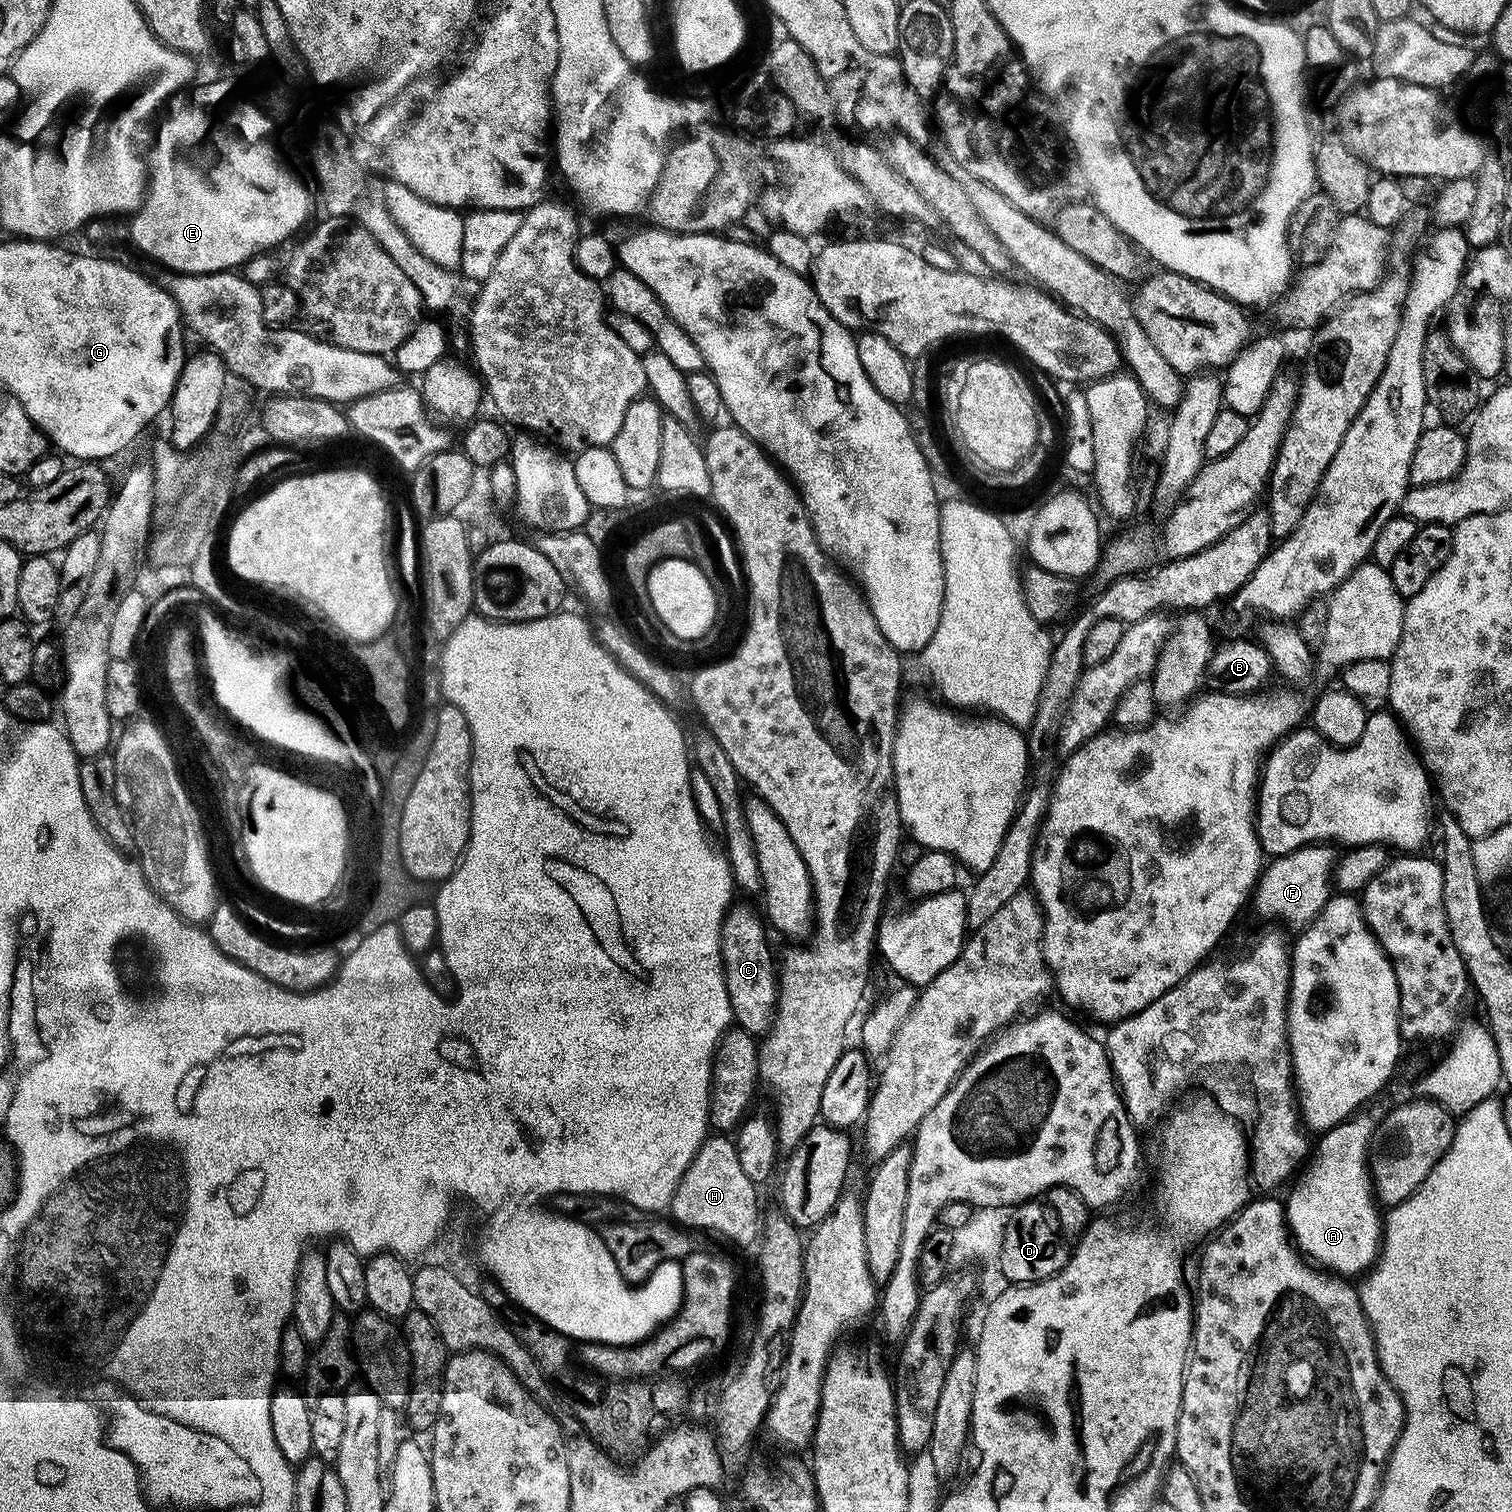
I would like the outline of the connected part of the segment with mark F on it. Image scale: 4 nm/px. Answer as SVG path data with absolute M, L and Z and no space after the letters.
M1331 843L1307 844L1290 854L1273 856L1265 863L1254 889L1254 904L1268 916L1285 920L1295 930L1313 924L1334 895L1333 872L1338 852Z

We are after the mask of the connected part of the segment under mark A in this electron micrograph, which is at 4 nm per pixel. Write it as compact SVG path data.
M1357 1114L1342 1121L1338 1126L1323 1133L1317 1139L1320 1140L1317 1144L1315 1141L1312 1165L1310 1160L1303 1169L1304 1177L1300 1181L1295 1181L1296 1189L1289 1194L1288 1200L1286 1199L1286 1223L1299 1251L1309 1261L1317 1260L1328 1267L1329 1273L1339 1274L1344 1278L1353 1278L1352 1276L1356 1275L1359 1277L1367 1273L1375 1264L1382 1243L1382 1212L1374 1195L1370 1171L1370 1145L1374 1140L1374 1120L1372 1124L1371 1118L1364 1115Z

